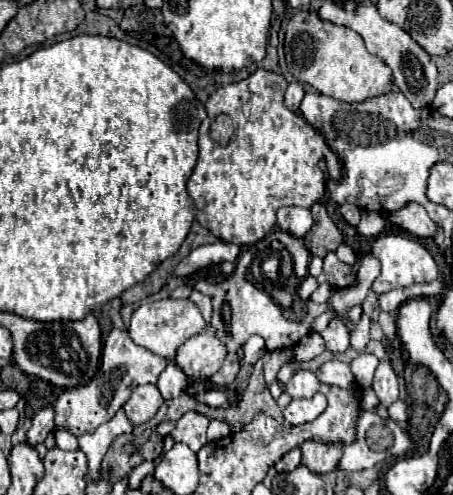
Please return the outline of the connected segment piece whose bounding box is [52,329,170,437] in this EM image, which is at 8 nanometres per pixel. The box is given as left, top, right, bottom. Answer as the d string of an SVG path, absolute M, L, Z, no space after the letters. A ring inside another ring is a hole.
M112 329L104 341L102 349L102 365L94 379L82 387L66 389L56 403L52 405L54 409L54 431L64 429L76 437L84 433L94 433L102 423L110 421L114 413L128 401L130 391L138 385L144 383L156 383L160 373L170 361L164 361L162 357L156 357L144 347L134 345L130 339L128 331L124 329Z

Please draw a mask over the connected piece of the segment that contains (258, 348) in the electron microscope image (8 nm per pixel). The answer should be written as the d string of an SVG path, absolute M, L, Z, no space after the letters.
M252 335L246 343L244 343L244 363L254 365L264 353L264 339Z

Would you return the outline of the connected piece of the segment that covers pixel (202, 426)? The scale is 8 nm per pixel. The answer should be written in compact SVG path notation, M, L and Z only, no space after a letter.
M188 411L182 419L176 421L176 427L172 431L174 441L186 443L192 451L200 451L206 443L206 429L210 425L210 419L206 415L200 415L196 411Z

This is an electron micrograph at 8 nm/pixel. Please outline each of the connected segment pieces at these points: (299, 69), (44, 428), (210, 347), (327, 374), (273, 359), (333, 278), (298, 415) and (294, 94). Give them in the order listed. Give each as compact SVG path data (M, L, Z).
M308 9L290 17L286 27L286 67L296 81L312 85L318 93L338 101L358 103L392 87L392 71L374 55L366 51L364 39L350 27L336 25L318 17L318 11Z
M46 407L46 409L40 409L34 419L32 419L32 425L26 433L26 443L30 447L36 447L38 443L44 443L46 435L52 431L52 409Z
M206 327L204 333L190 337L176 353L172 363L180 365L190 381L204 381L216 373L226 359L226 347L218 341L216 331Z
M336 359L326 361L318 367L318 379L320 379L320 383L336 385L342 389L346 389L350 383L354 383L354 377L352 377L352 371L348 369L348 363L342 363Z
M278 349L278 351L266 351L262 361L264 361L264 377L266 383L272 383L276 379L276 373L280 371L282 365L290 363L294 359L294 349Z
M330 251L326 257L324 257L324 271L320 275L320 281L326 281L330 283L334 289L342 289L342 287L348 287L352 285L352 281L356 281L356 275L352 273L350 265L342 263L334 251Z
M316 393L310 399L294 399L282 413L286 423L302 425L314 421L324 409L326 409L326 397L322 393Z
M290 83L288 89L286 89L286 95L284 95L284 105L290 109L290 111L298 111L300 107L300 101L304 97L304 89L300 83Z

